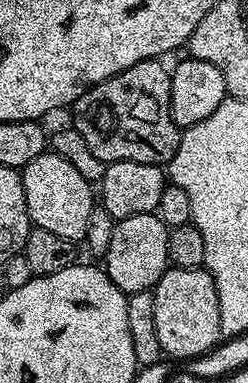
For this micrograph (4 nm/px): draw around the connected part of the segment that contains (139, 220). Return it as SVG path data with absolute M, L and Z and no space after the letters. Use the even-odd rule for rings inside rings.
M157 212L132 215L115 224L108 251L104 254L104 268L122 293L129 295L145 289L153 290L155 283L165 275L170 265L169 234L170 230L159 219Z

